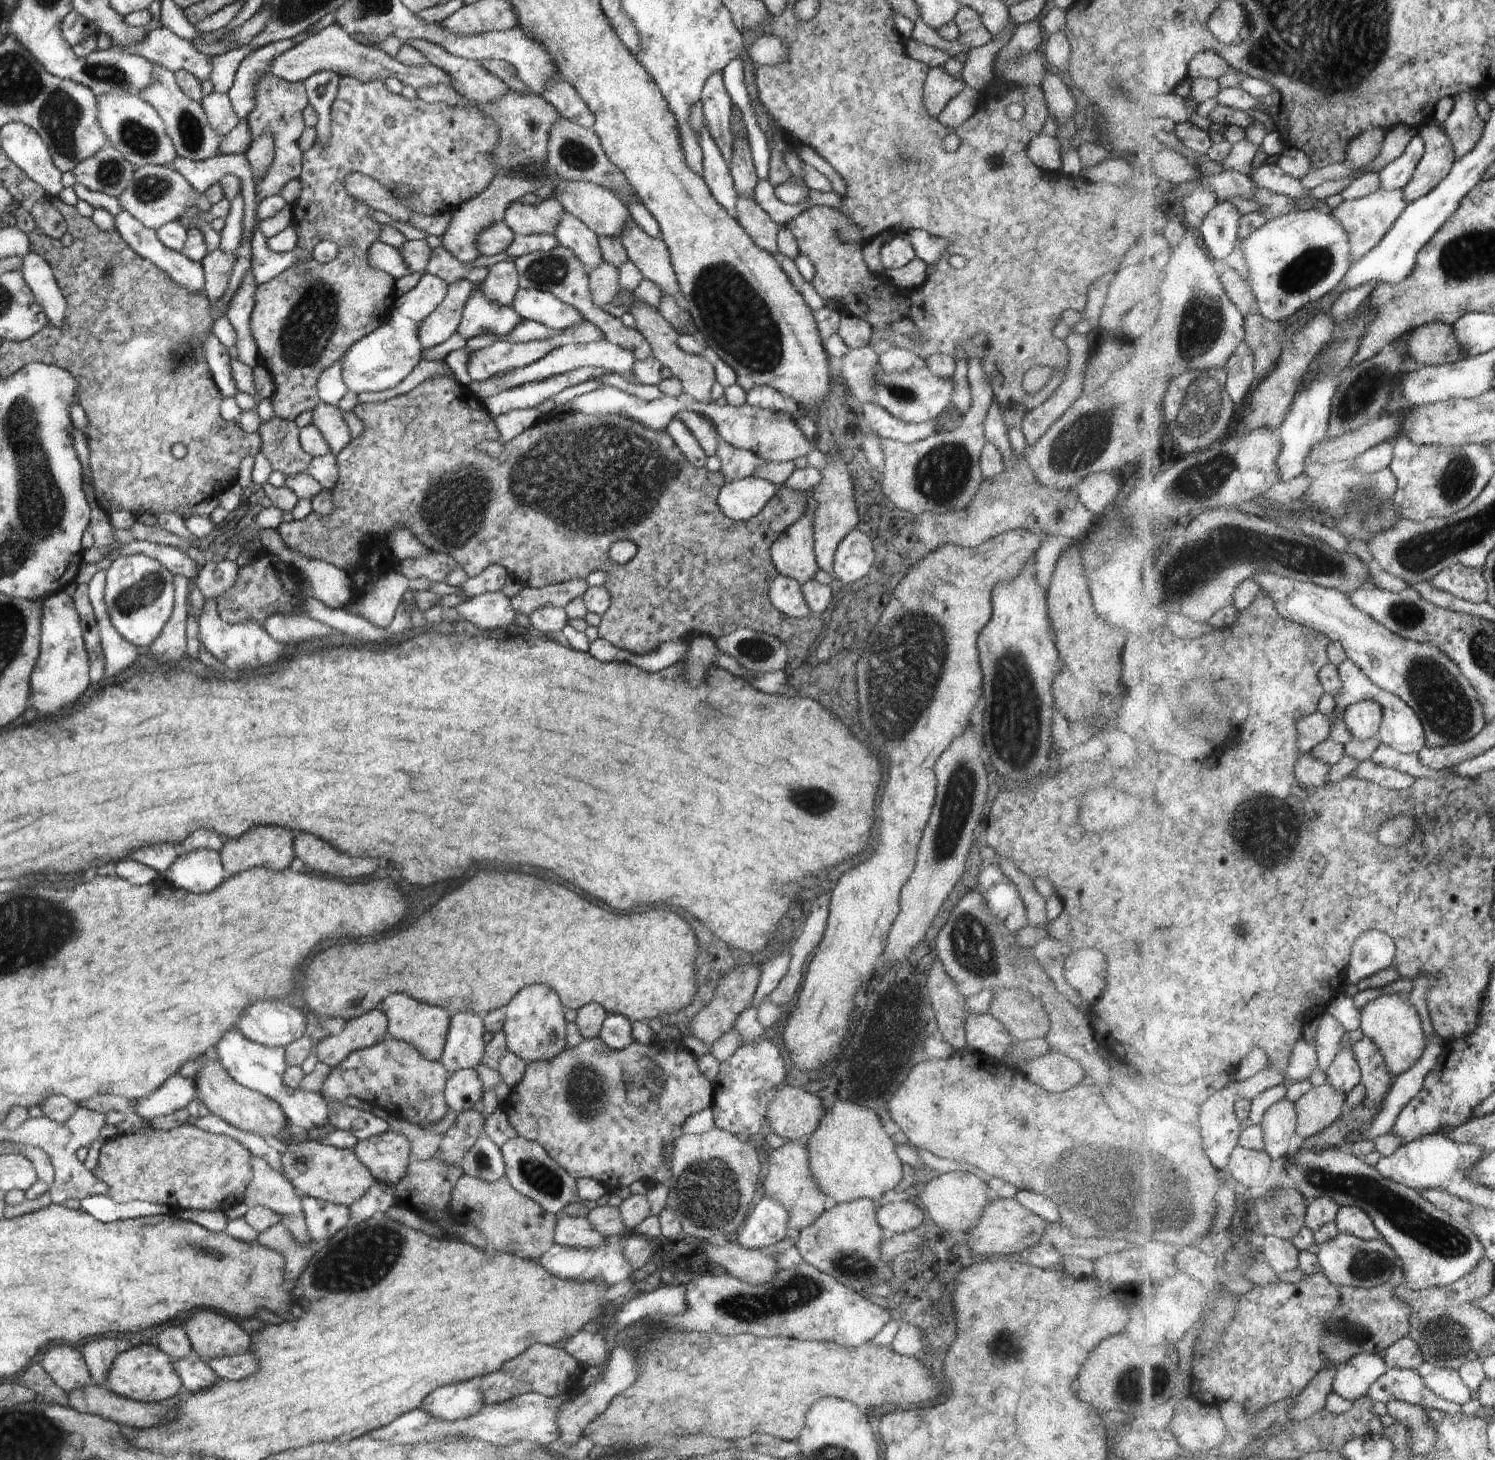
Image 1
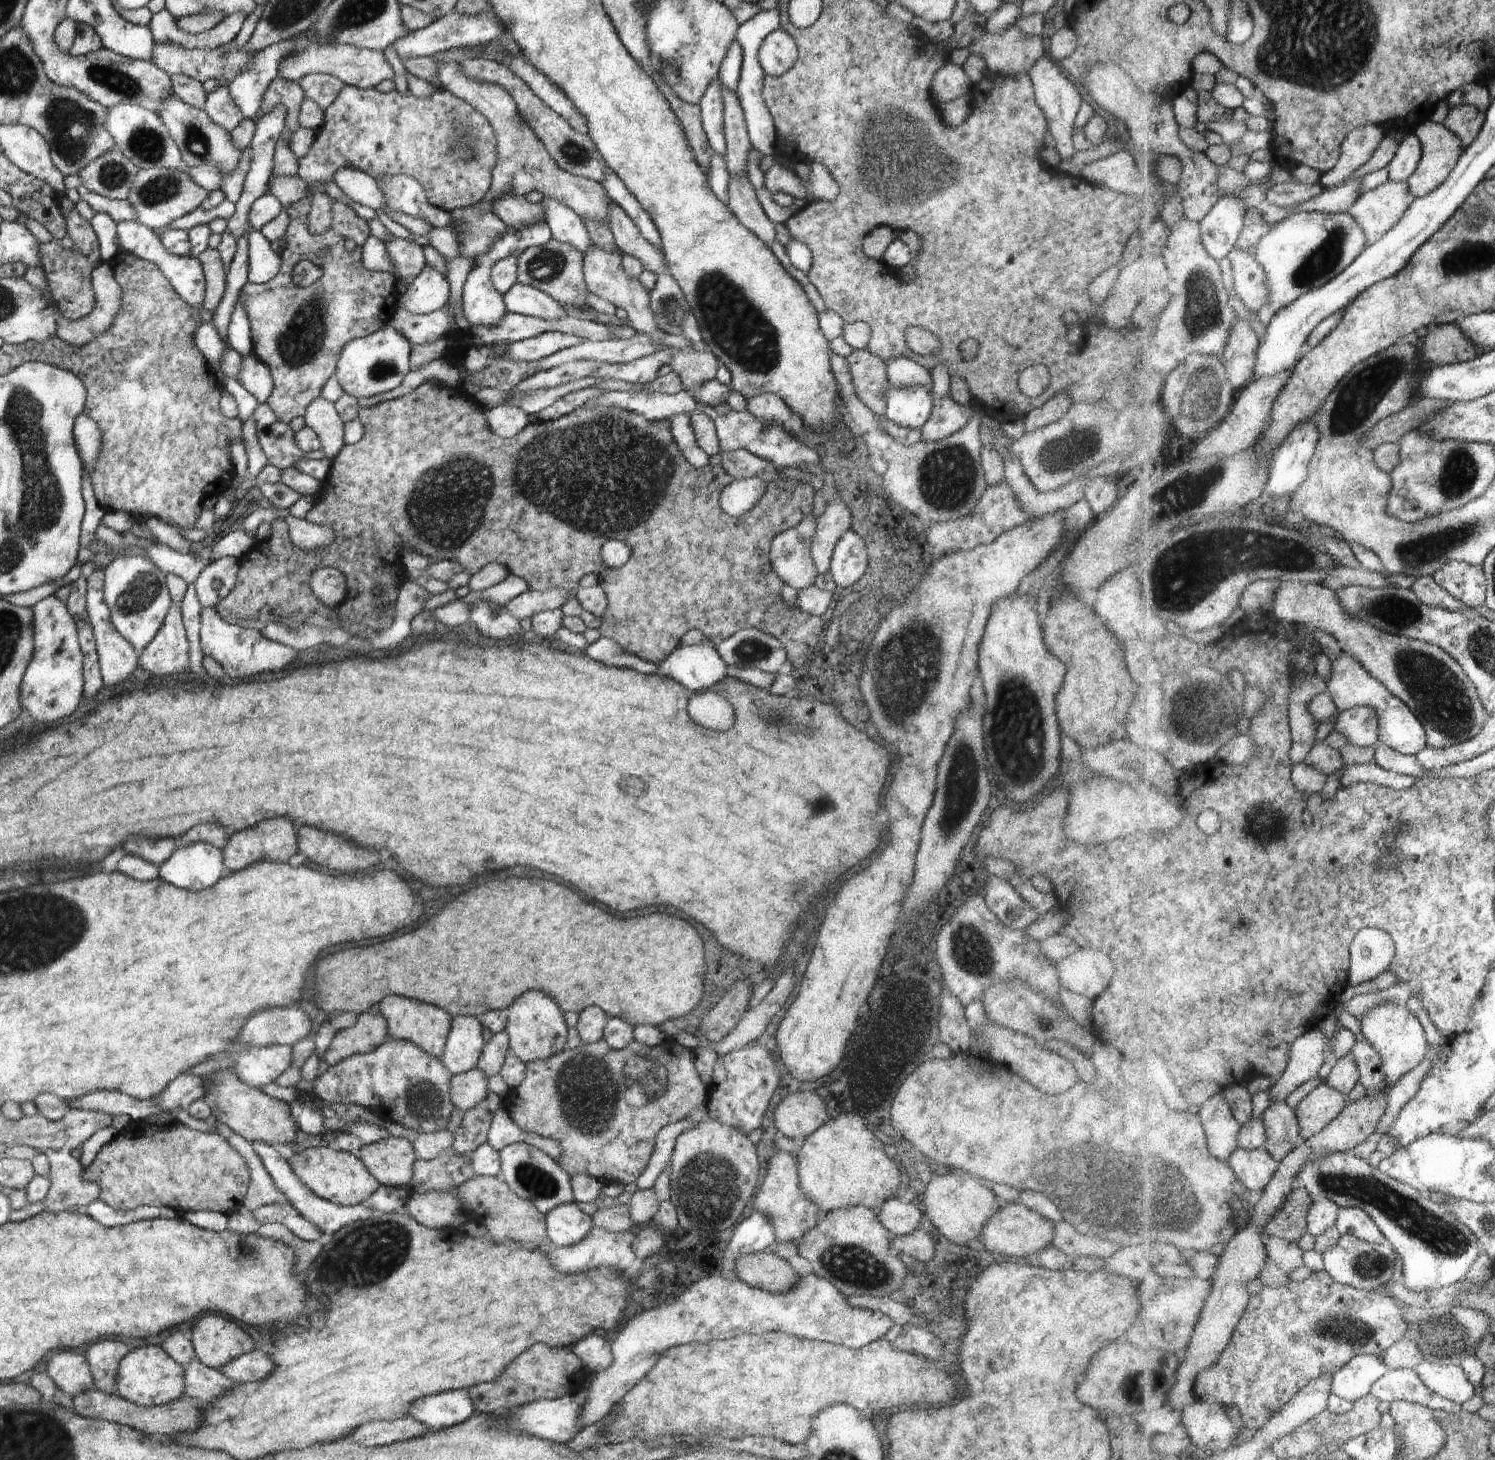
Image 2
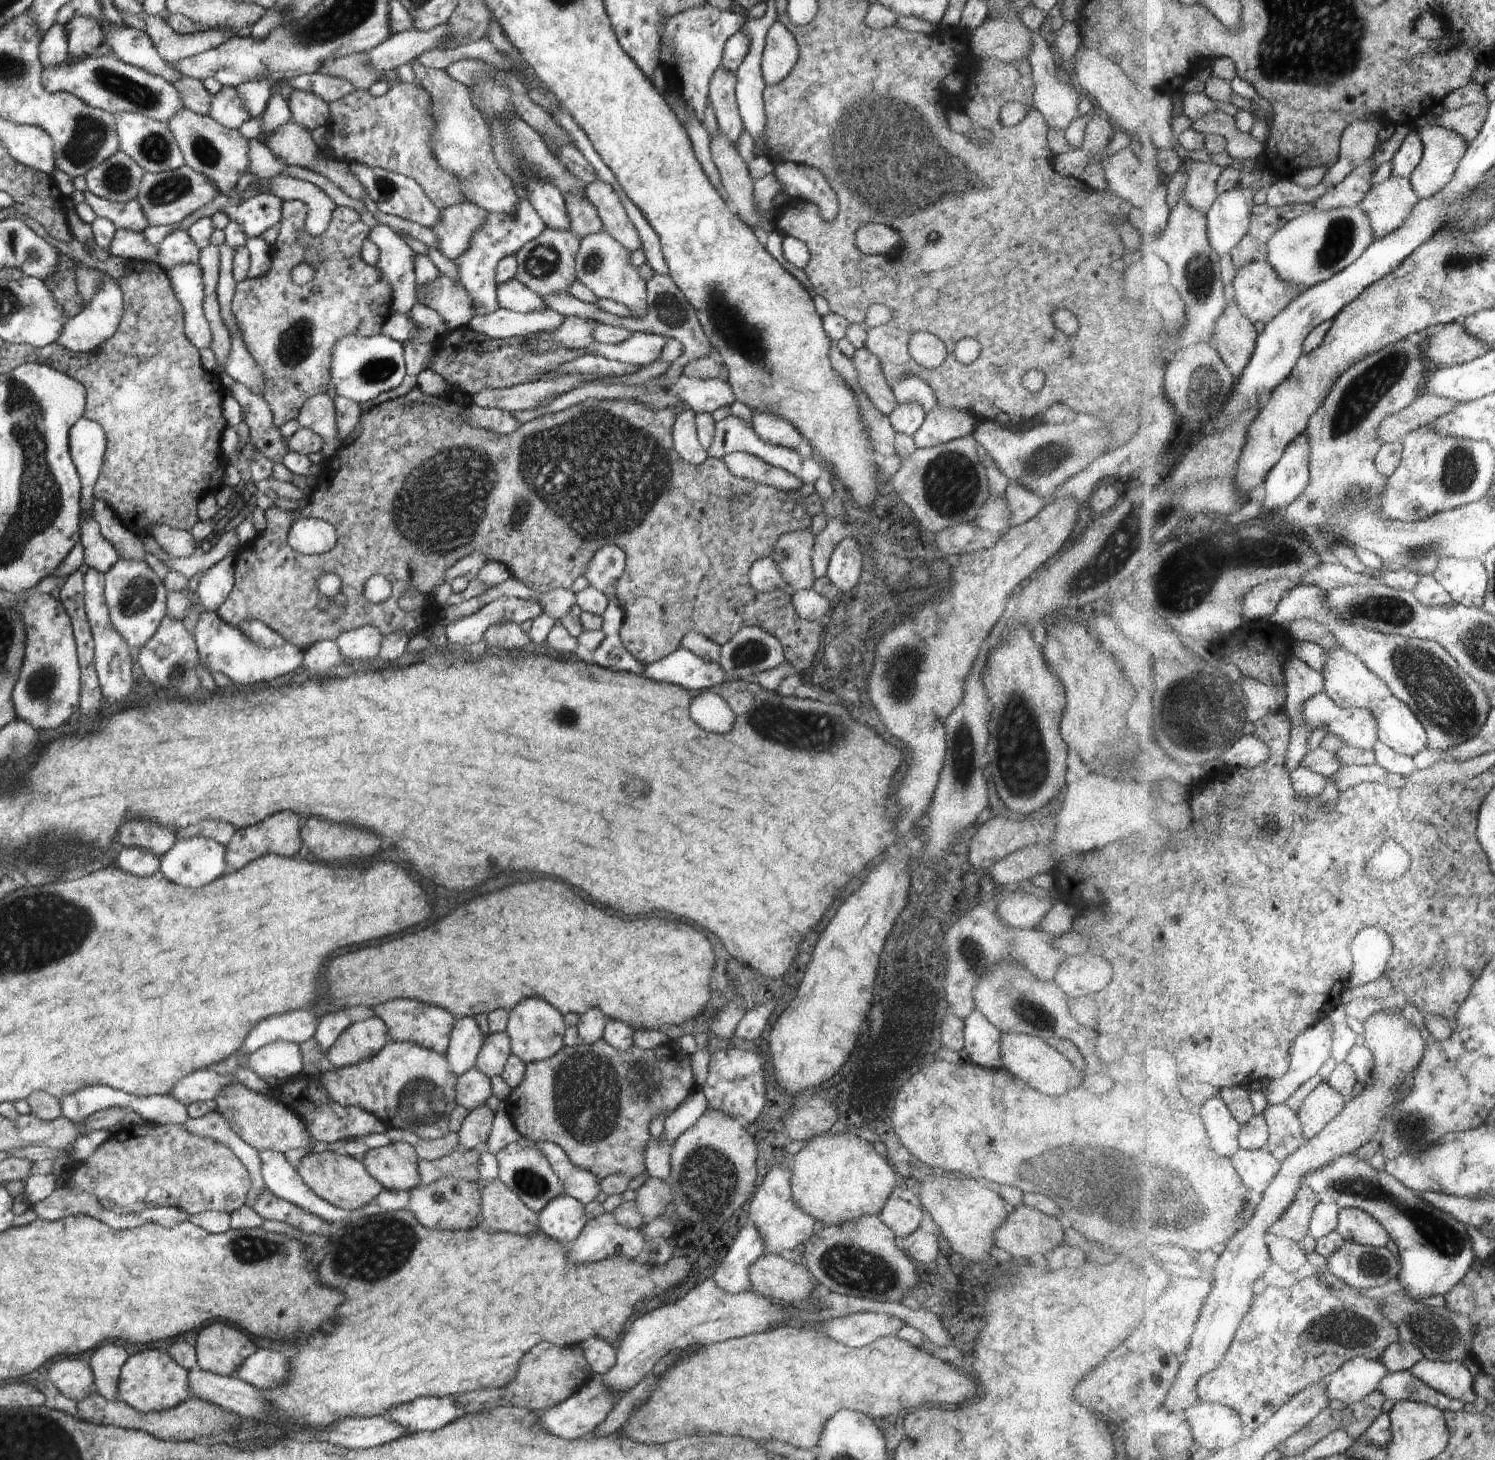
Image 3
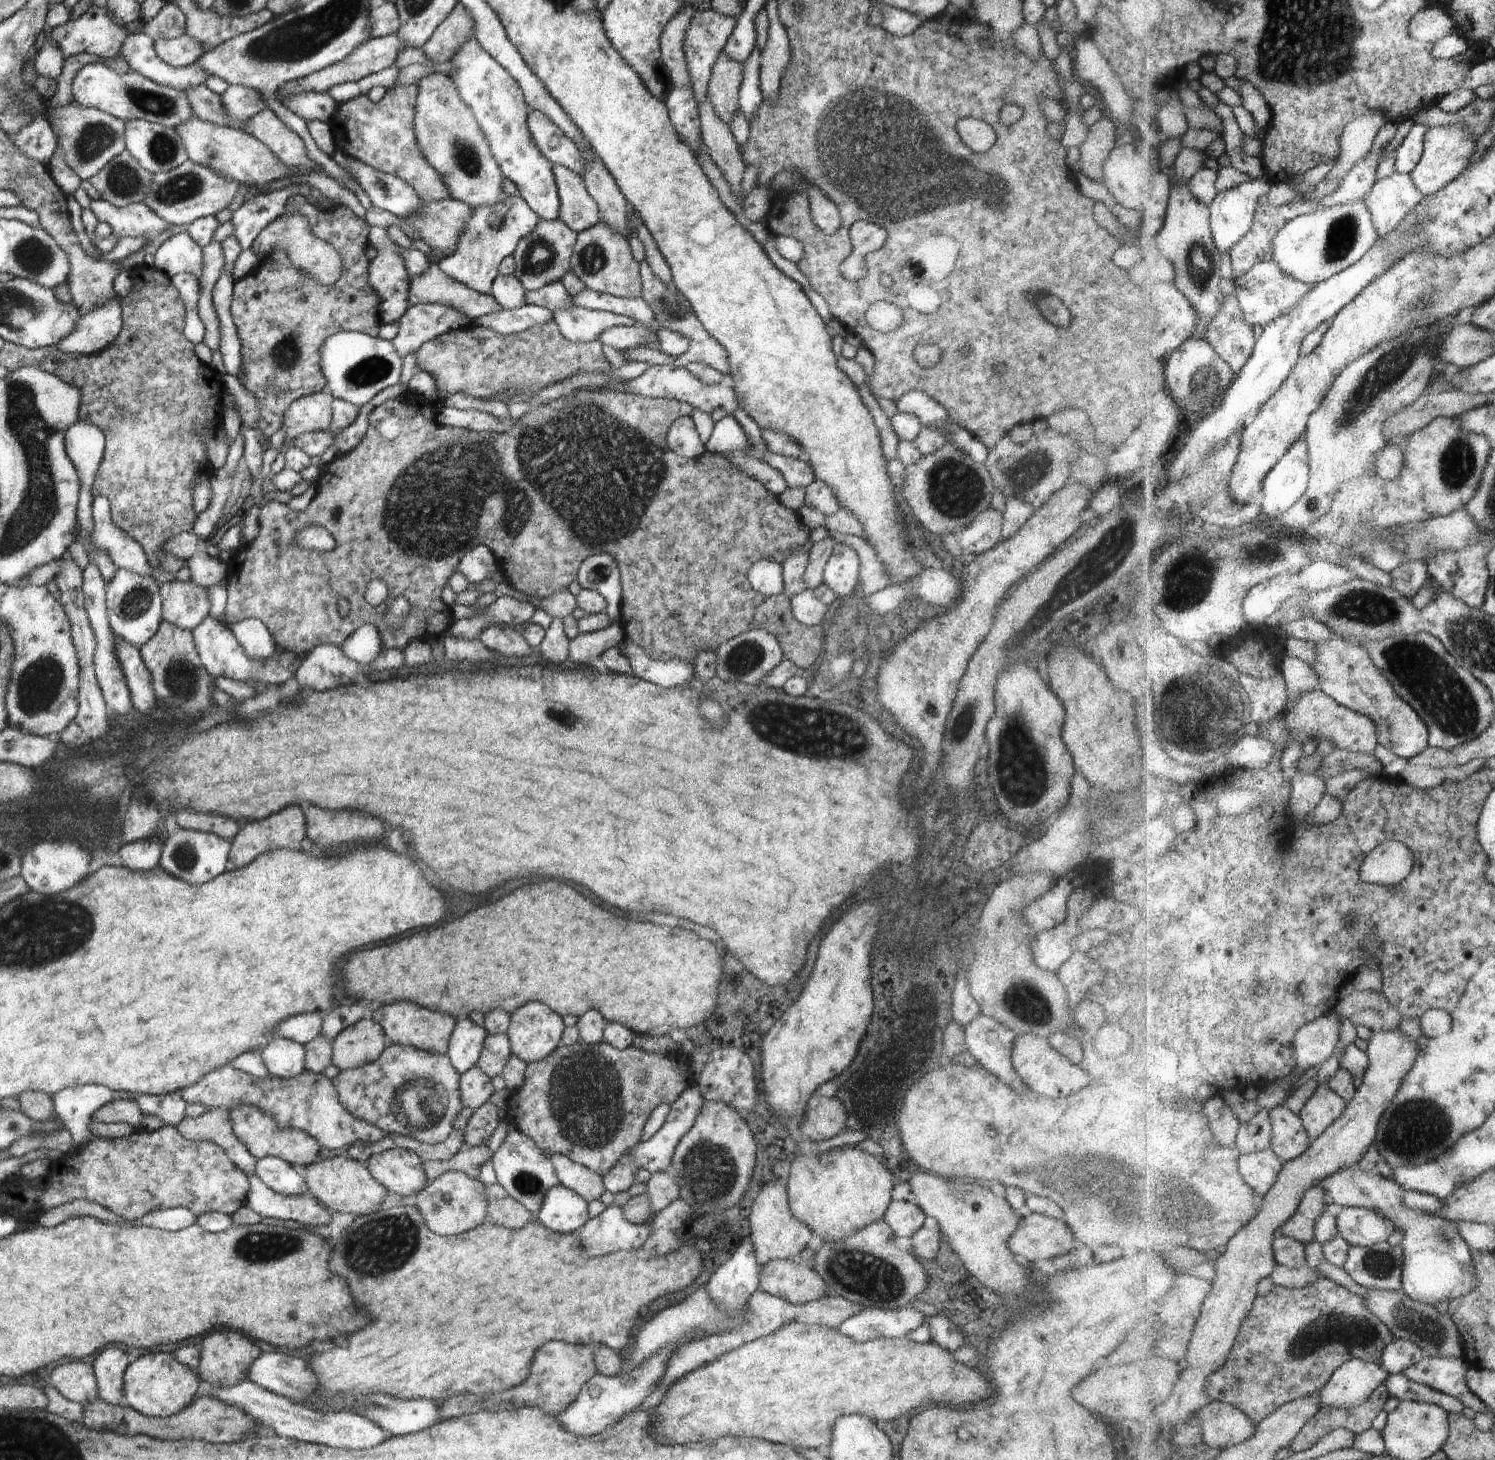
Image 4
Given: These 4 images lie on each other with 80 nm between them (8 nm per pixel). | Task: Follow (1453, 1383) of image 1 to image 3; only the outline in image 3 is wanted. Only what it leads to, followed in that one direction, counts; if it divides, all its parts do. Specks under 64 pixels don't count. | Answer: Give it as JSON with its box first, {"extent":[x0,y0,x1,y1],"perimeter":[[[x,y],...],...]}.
{"extent":[1411,1358,1478,1403],"perimeter":[[[1425,1358],[1411,1371],[1432,1388],[1452,1398],[1465,1403],[1478,1399],[1474,1393],[1475,1374],[1466,1361],[1444,1362]]]}

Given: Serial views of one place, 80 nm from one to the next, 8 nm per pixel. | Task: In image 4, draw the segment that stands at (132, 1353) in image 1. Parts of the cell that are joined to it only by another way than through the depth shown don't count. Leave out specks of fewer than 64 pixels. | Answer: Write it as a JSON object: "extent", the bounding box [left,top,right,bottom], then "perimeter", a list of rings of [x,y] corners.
{"extent":[123,1352,199,1418],"perimeter":[[[152,1352],[134,1360],[125,1368],[123,1381],[123,1404],[154,1418],[177,1415],[199,1396],[198,1375],[168,1353]]]}

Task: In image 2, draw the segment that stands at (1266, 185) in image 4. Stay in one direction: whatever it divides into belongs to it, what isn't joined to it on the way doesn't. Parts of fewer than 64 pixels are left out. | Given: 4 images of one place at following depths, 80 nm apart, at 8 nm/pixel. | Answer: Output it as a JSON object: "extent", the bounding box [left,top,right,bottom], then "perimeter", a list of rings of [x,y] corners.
{"extent":[1201,196,1249,262],"perimeter":[[[1225,196],[1201,222],[1208,252],[1222,262],[1239,246],[1249,212],[1246,202],[1236,196]]]}

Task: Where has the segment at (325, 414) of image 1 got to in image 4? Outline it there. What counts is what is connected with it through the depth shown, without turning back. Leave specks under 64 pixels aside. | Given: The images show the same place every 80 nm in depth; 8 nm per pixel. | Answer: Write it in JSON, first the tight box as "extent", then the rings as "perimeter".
{"extent":[281,390,334,444],"perimeter":[[[322,390],[292,402],[282,416],[284,423],[281,429],[285,430],[286,444],[302,433],[330,429],[334,399],[328,390]]]}

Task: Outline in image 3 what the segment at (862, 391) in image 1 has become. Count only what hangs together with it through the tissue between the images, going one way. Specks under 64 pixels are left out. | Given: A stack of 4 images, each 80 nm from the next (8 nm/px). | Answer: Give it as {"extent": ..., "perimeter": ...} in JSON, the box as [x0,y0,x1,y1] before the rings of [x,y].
{"extent":[851,346,898,417],"perimeter":[[[865,346],[856,349],[851,359],[863,393],[878,411],[888,417],[898,402],[893,390],[887,385],[879,360]]]}

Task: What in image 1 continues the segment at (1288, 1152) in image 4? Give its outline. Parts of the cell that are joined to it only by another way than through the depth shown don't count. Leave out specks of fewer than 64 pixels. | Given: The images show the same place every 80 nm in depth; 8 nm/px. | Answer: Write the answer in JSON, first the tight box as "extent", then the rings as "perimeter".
{"extent":[1262,1099,1298,1160],"perimeter":[[[1287,1099],[1267,1110],[1262,1126],[1266,1138],[1266,1151],[1273,1160],[1289,1156],[1292,1138],[1298,1131],[1298,1120],[1297,1104]]]}

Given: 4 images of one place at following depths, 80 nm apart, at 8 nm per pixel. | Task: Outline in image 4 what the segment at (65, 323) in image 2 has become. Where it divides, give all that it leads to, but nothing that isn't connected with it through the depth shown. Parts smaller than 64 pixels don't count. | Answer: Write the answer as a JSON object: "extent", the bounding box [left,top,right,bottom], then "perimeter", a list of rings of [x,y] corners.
{"extent":[55,296,122,353],"perimeter":[[[116,296],[96,307],[87,317],[80,318],[75,330],[55,347],[63,353],[97,353],[117,337],[122,325],[120,298]]]}

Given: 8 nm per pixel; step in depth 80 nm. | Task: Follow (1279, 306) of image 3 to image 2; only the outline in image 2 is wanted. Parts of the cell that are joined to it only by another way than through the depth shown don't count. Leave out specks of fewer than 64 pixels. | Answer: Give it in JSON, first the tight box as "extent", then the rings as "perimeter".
{"extent":[1229,246,1270,314],"perimeter":[[[1240,246],[1229,258],[1235,271],[1236,289],[1241,301],[1258,314],[1270,302],[1266,270],[1256,262],[1254,255],[1244,252]]]}

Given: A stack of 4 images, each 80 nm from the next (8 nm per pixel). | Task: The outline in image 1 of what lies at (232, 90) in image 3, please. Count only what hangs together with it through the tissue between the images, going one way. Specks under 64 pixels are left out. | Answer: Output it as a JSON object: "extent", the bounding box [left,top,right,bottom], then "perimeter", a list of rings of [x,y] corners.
{"extent":[201,91,239,140],"perimeter":[[[214,91],[202,100],[201,106],[206,114],[210,128],[215,130],[216,134],[220,136],[220,140],[228,132],[231,132],[239,122],[227,94]]]}

